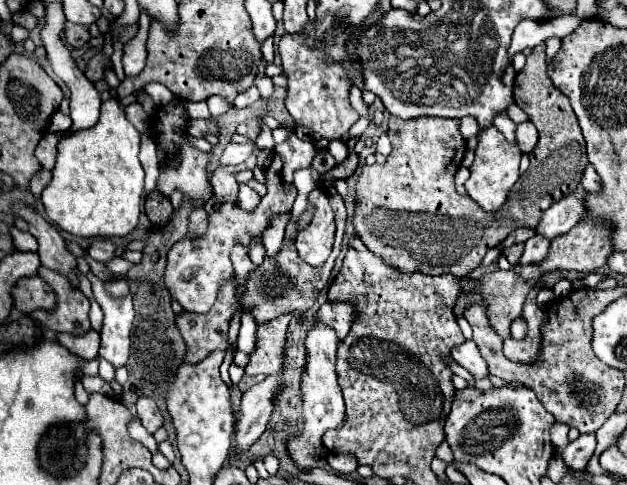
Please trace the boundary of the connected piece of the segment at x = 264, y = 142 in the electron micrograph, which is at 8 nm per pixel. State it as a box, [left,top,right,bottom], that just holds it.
[256,120,274,150]

